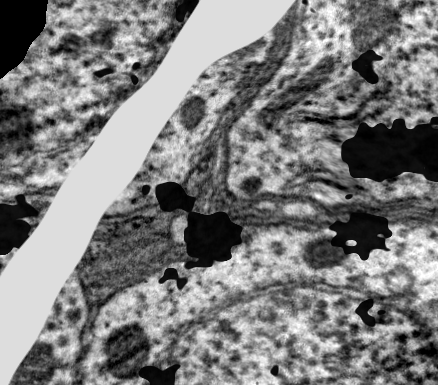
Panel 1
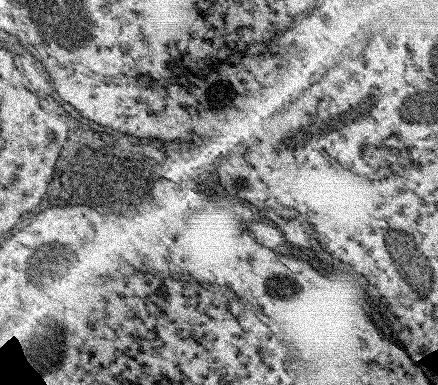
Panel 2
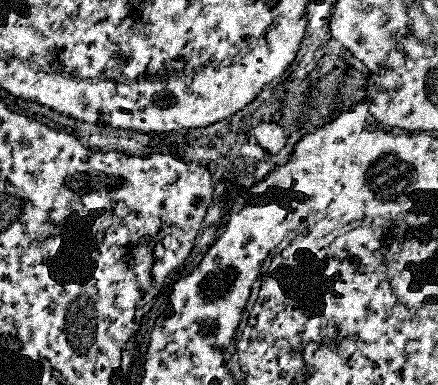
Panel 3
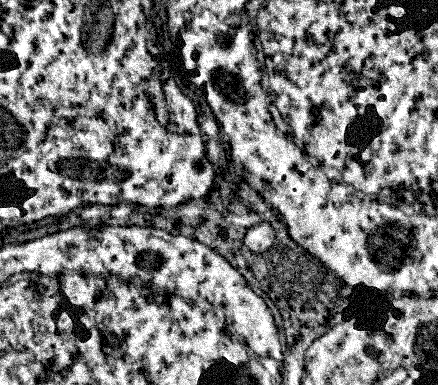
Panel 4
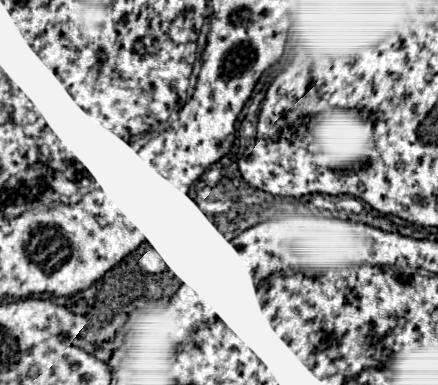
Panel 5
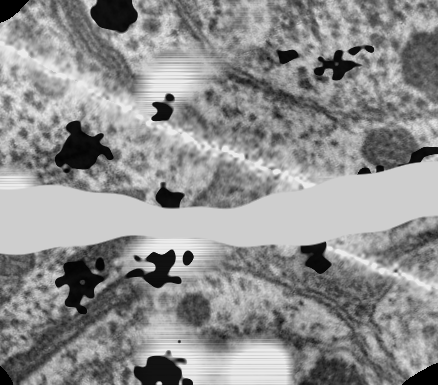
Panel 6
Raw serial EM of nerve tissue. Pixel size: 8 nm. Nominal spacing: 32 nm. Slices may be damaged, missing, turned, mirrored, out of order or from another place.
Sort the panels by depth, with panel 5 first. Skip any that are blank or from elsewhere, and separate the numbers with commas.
5, 3, 4, 6, 1, 2

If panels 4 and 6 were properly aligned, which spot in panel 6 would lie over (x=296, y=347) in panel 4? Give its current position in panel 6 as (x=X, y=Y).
(x=362, y=316)

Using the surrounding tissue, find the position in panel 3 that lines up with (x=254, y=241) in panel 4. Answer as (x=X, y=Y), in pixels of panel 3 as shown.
(x=264, y=131)

